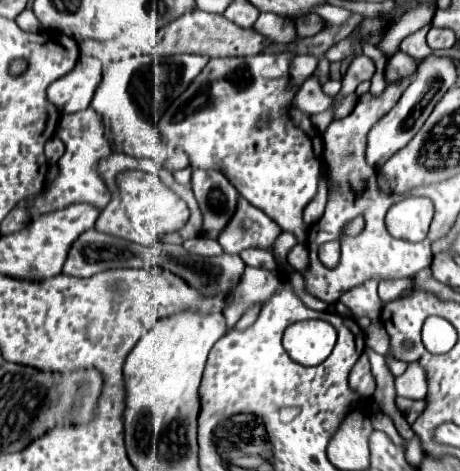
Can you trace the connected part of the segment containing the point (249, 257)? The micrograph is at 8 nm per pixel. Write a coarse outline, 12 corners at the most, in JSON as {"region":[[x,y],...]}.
{"region":[[248,248],[242,260],[256,268],[276,268],[270,250]]}

